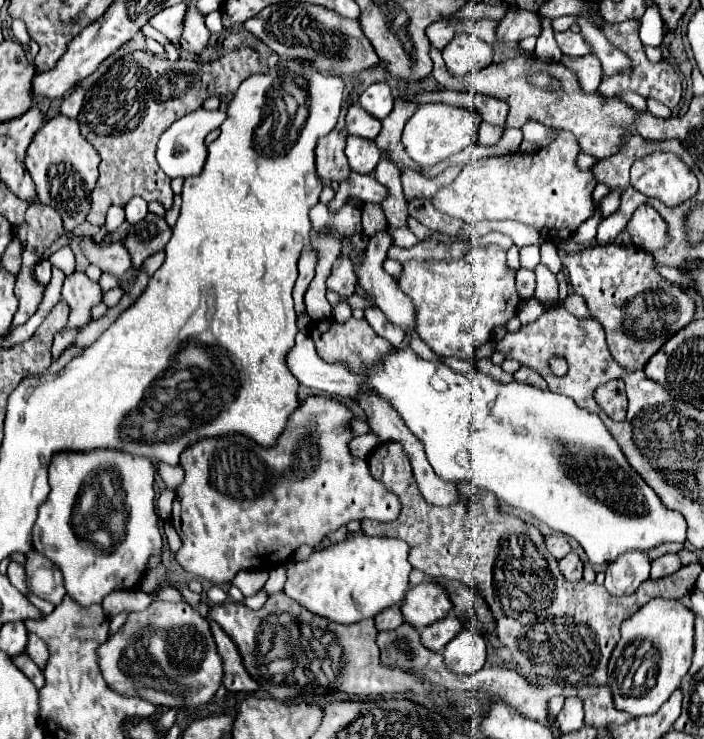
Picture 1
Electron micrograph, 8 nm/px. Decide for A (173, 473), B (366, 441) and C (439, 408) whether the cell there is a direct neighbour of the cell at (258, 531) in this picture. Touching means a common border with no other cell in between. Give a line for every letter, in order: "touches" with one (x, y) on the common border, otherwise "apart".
A: touches (183, 476)
B: touches (352, 454)
C: touches (334, 398)

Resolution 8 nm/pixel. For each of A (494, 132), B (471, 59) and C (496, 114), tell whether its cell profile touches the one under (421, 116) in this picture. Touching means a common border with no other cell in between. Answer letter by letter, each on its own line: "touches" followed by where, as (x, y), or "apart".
A: touches (478, 132)
B: apart
C: touches (479, 113)

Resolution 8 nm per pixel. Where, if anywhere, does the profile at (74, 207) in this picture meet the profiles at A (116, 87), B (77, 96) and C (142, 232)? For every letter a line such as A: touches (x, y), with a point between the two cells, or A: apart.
A: touches (98, 165)
B: touches (68, 116)
C: apart

